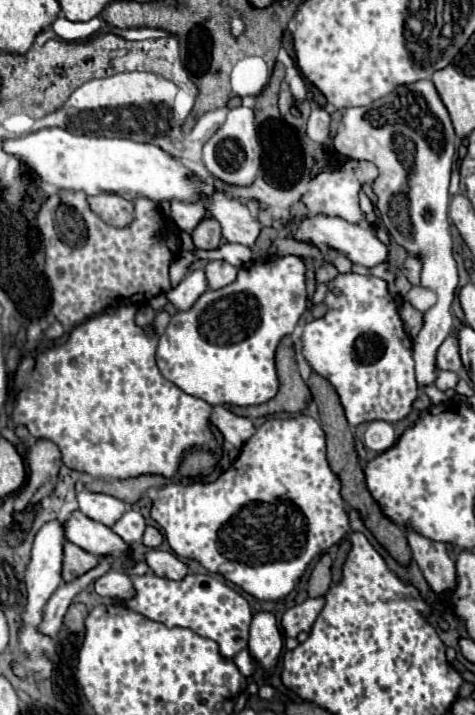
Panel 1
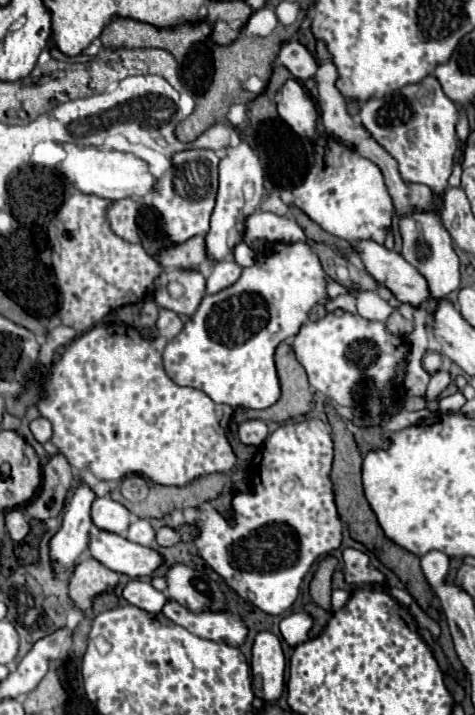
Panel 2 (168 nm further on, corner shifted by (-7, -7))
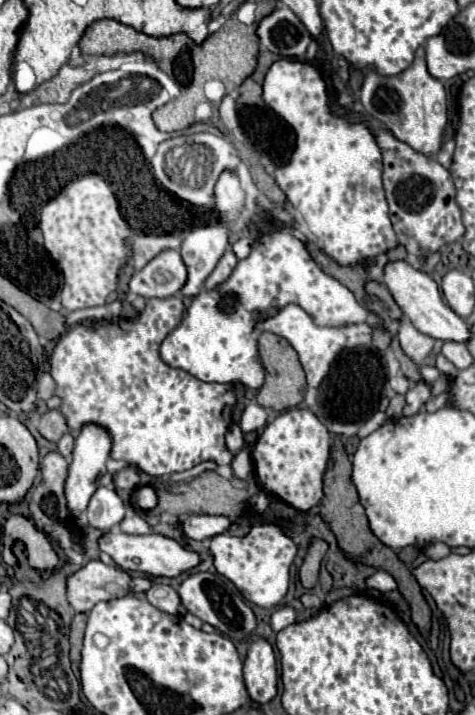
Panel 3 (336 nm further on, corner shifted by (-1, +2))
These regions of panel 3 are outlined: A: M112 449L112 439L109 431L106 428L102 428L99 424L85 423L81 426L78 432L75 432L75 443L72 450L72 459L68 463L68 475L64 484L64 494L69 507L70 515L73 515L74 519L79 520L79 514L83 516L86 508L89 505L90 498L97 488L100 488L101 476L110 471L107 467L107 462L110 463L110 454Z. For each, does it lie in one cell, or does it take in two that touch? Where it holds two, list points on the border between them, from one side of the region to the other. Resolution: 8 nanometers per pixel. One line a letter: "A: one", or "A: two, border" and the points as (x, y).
A: one

